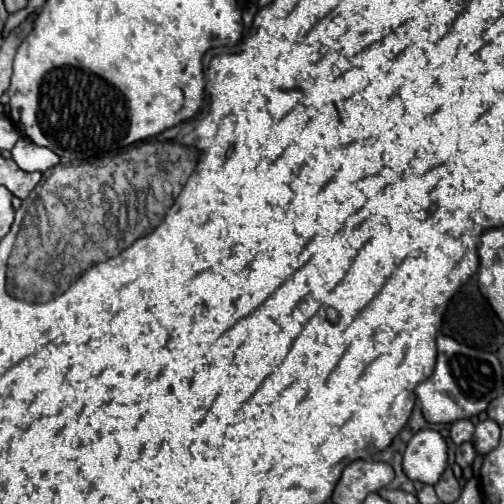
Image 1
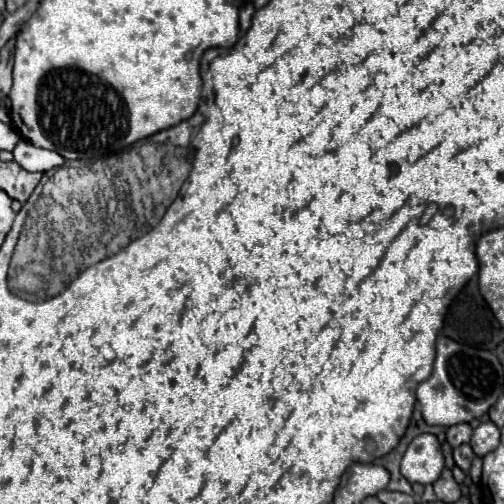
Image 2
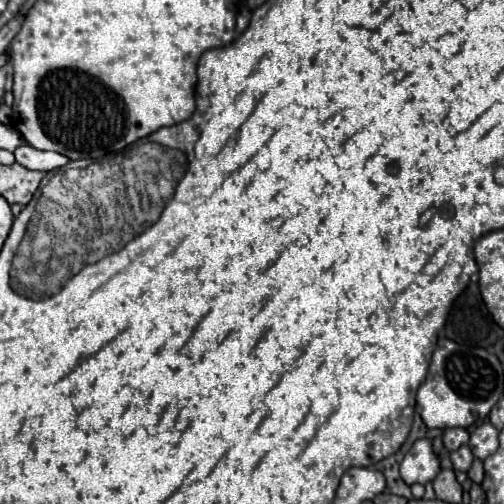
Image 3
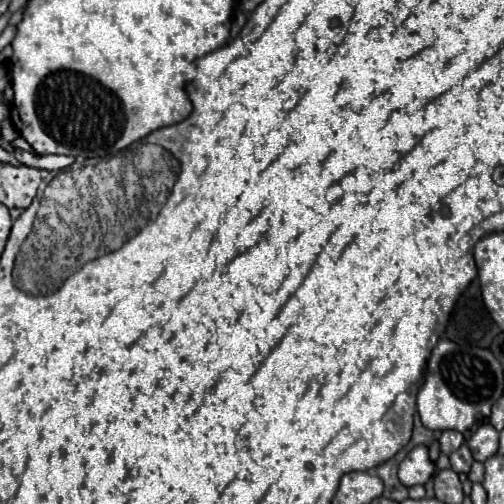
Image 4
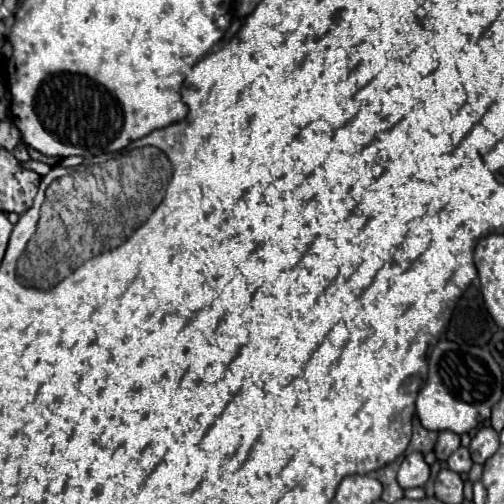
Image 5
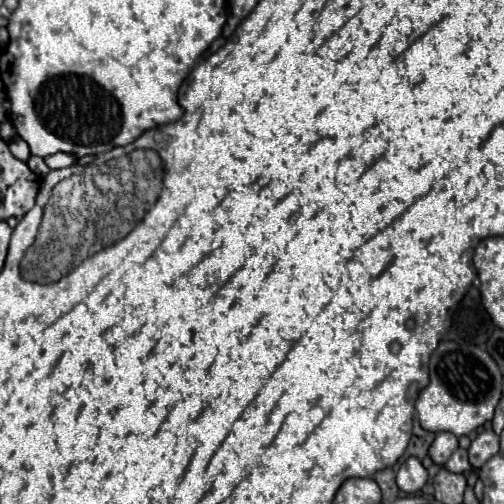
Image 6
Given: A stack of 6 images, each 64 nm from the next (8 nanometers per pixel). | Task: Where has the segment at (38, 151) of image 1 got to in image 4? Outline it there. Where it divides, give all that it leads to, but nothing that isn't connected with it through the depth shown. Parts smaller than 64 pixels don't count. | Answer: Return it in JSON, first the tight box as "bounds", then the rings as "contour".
{"bounds":[14,150,76,172],"contour":[[[14,150],[14,156],[24,166],[30,166],[30,168],[36,168],[36,170],[48,170],[48,172],[52,172],[52,170],[64,170],[64,168],[68,168],[76,160],[72,156],[32,154],[32,152],[26,152],[26,150]]]}

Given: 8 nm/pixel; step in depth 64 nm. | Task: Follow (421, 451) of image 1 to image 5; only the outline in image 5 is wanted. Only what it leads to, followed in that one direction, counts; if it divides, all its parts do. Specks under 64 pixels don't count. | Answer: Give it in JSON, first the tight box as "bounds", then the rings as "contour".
{"bounds":[398,452,430,490],"contour":[[[412,452],[404,458],[404,462],[400,464],[398,470],[398,484],[406,490],[406,488],[416,488],[416,486],[424,486],[426,480],[430,476],[430,466],[426,464],[424,456],[420,452]]]}

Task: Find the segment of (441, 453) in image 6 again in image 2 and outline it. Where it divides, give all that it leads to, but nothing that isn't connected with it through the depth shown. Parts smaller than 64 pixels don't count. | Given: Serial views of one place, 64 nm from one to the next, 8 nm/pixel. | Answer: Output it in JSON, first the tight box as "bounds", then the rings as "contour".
{"bounds":[446,424,472,448],"contour":[[[454,424],[446,432],[446,440],[450,442],[452,448],[458,448],[464,442],[470,442],[472,436],[472,426],[470,424]]]}

